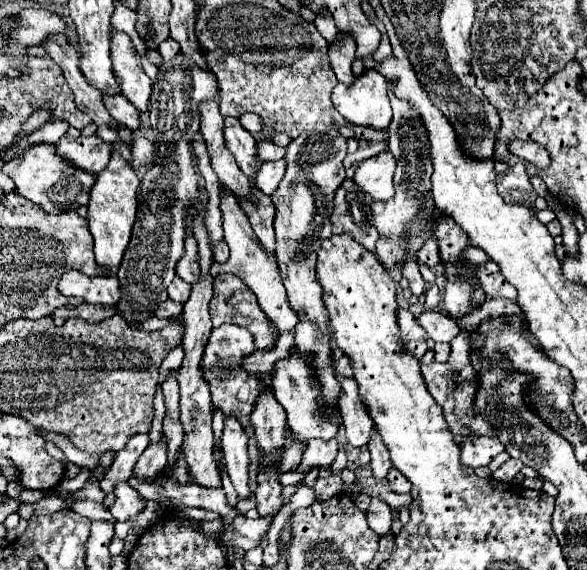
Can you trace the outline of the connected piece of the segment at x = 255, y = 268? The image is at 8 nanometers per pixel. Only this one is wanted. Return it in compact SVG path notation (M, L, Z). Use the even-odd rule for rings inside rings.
M225 192L225 196L221 198L221 210L223 210L223 230L225 230L225 242L231 248L231 256L225 264L211 265L210 274L215 277L220 273L231 273L239 276L247 288L257 296L259 308L267 314L267 318L275 324L275 328L279 332L289 332L295 328L295 324L299 322L299 316L295 316L295 310L289 306L287 300L287 290L281 282L281 274L279 274L279 266L277 266L277 258L275 254L267 252L263 248L263 244L259 244L259 240L255 240L255 232L251 232L251 226L247 224L247 216L243 216L243 210L239 208L235 196L231 196L229 192Z

